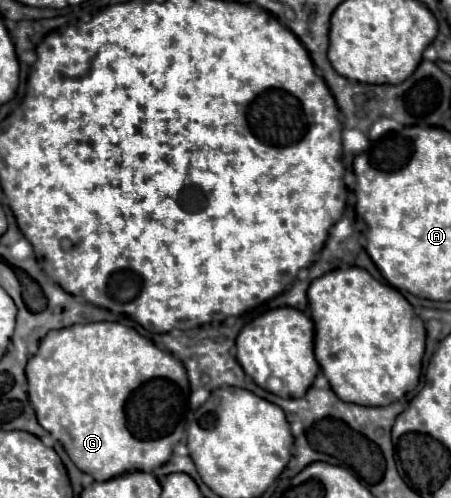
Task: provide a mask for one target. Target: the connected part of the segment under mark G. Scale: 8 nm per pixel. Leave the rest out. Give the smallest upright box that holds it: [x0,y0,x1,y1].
[26,322,190,482]

